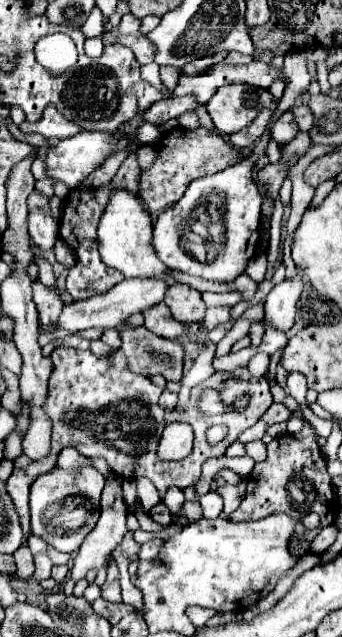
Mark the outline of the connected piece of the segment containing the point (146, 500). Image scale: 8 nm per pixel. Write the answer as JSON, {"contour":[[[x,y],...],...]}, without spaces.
{"contour":[[[138,478],[138,498],[140,498],[140,506],[148,512],[150,508],[154,508],[160,502],[160,492],[152,486],[152,482],[148,482],[148,478]]]}

